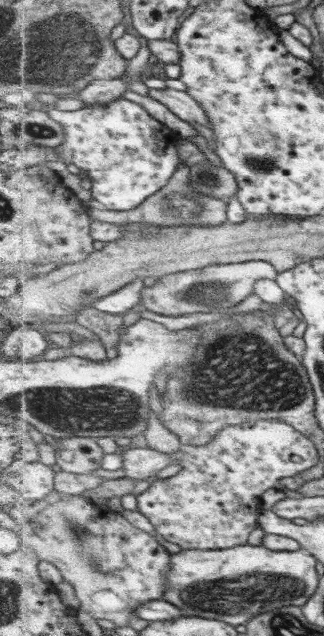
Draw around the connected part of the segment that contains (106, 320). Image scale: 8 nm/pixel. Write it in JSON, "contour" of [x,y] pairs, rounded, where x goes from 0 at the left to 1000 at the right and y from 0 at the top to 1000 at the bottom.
{"contour":[[[275,481],[238,492],[238,506],[265,513],[284,527],[296,527],[336,547],[336,560],[361,563],[367,560],[367,542],[373,541],[377,524],[370,516],[386,509],[377,495],[352,495],[293,481]]]}

